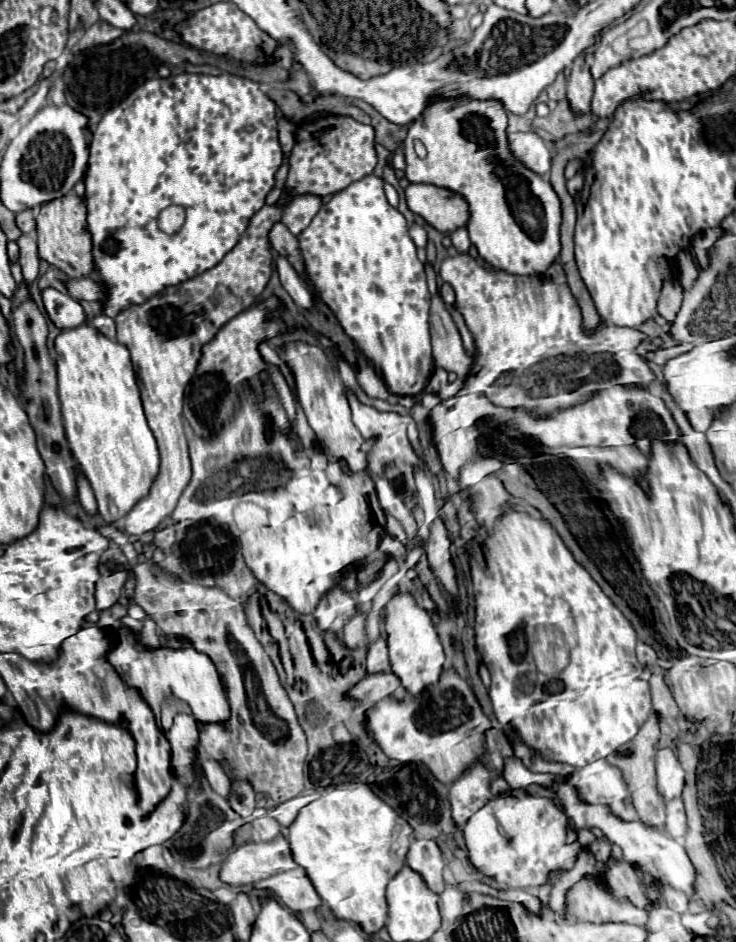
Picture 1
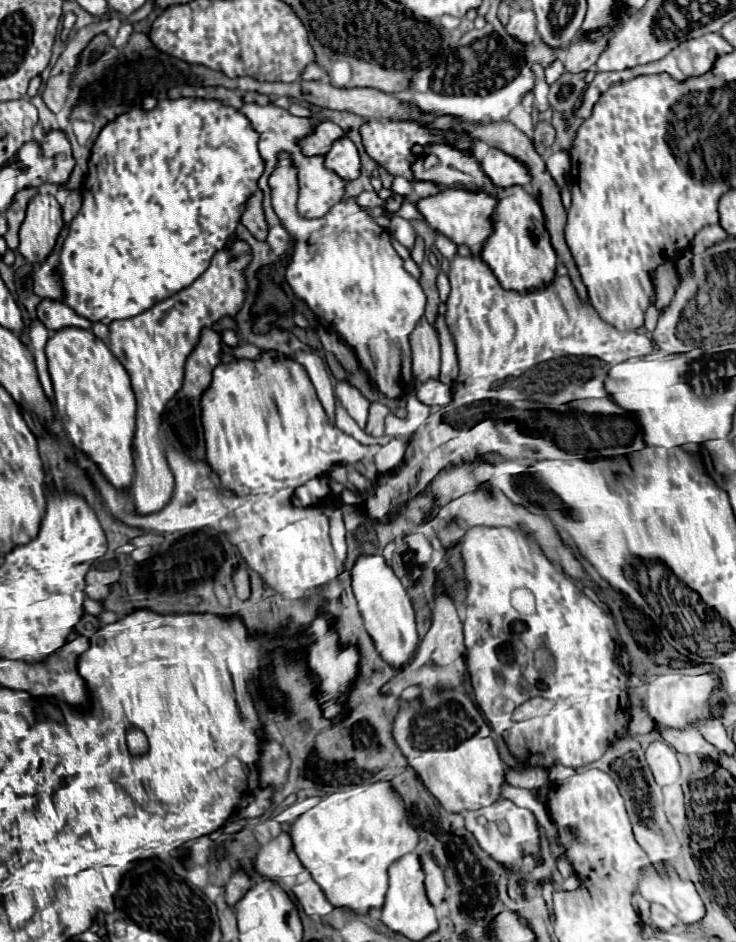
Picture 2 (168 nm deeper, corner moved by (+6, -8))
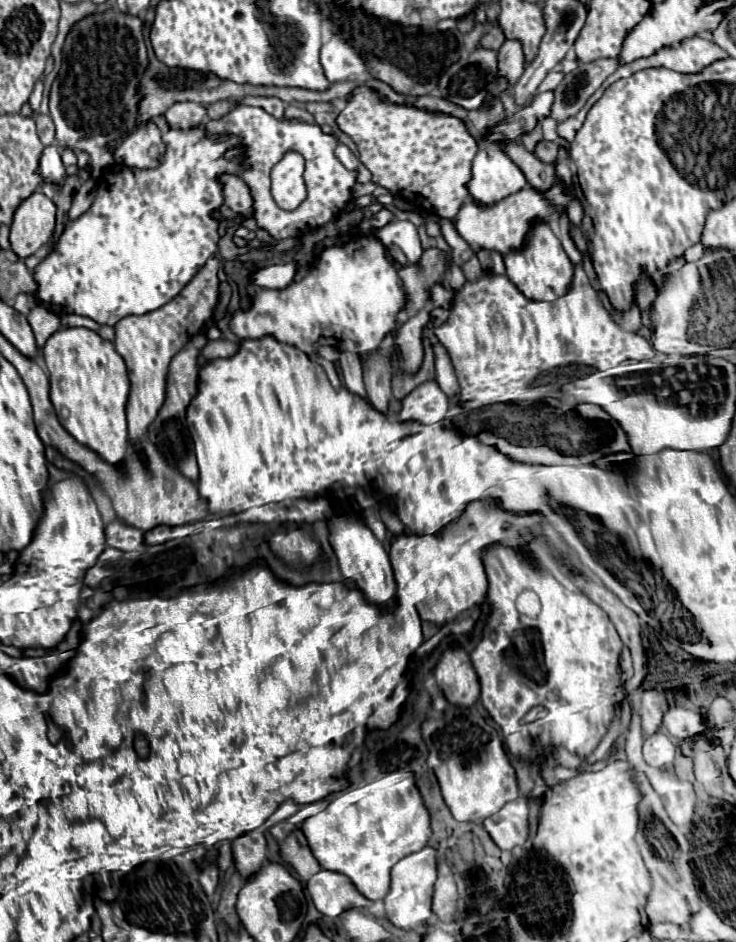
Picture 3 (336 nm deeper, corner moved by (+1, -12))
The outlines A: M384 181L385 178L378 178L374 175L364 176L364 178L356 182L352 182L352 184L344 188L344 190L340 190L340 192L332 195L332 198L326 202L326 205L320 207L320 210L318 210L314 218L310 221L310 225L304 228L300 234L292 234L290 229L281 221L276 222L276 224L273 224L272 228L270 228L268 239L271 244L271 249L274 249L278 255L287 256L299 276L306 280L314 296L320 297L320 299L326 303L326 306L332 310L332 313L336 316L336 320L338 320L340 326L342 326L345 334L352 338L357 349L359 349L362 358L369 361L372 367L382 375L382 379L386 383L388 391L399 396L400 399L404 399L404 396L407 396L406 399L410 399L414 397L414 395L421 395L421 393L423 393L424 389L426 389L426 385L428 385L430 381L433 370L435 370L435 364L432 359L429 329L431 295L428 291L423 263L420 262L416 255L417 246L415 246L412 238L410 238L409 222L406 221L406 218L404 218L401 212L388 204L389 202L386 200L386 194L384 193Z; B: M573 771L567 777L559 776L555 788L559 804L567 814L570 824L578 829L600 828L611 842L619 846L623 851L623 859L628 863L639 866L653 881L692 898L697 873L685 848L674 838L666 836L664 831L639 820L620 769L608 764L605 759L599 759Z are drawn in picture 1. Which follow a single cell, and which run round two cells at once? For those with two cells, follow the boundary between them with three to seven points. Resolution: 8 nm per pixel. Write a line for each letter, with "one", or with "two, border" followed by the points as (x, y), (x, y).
A: two, border (297, 235), (297, 248), (303, 261), (304, 277)
B: two, border (565, 777), (564, 780), (576, 790), (582, 802), (603, 804), (622, 820), (637, 818)

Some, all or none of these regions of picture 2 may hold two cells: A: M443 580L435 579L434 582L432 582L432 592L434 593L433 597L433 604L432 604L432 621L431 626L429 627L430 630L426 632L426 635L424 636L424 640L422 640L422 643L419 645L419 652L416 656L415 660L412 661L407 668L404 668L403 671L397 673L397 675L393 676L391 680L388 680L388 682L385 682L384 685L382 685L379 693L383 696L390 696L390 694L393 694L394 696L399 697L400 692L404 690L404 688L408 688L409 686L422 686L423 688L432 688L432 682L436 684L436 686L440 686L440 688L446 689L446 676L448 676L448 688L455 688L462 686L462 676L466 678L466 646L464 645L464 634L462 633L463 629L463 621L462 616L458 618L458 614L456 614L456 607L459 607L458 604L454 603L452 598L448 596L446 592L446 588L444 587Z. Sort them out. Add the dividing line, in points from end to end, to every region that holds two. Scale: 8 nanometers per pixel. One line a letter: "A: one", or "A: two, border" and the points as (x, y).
A: one

